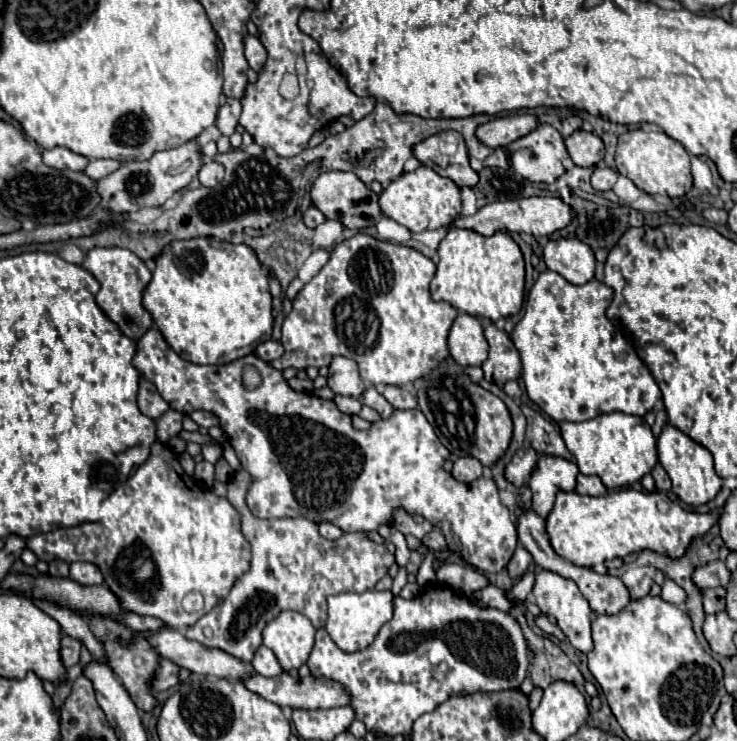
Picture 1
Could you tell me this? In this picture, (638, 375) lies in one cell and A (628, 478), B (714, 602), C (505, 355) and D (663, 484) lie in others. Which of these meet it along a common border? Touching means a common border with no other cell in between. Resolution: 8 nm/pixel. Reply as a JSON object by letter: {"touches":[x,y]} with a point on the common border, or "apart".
{"A":{"touches":[603,413]},"B":"apart","C":{"touches":[518,353]},"D":"apart"}

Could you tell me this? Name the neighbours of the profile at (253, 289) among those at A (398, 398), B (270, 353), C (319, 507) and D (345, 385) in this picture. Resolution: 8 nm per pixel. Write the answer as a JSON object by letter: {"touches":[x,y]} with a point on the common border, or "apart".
{"A":"apart","B":{"touches":[259,343]},"C":{"touches":[192,361]},"D":"apart"}

